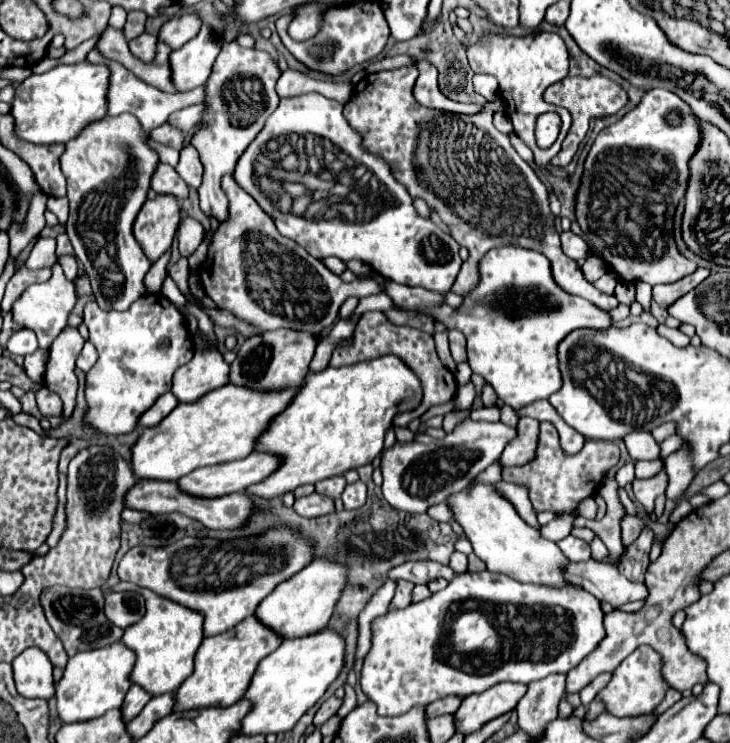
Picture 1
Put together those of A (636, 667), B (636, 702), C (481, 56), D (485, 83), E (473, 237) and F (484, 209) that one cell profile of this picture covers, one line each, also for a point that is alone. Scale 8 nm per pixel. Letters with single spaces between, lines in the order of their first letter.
A B
C
D
E F

